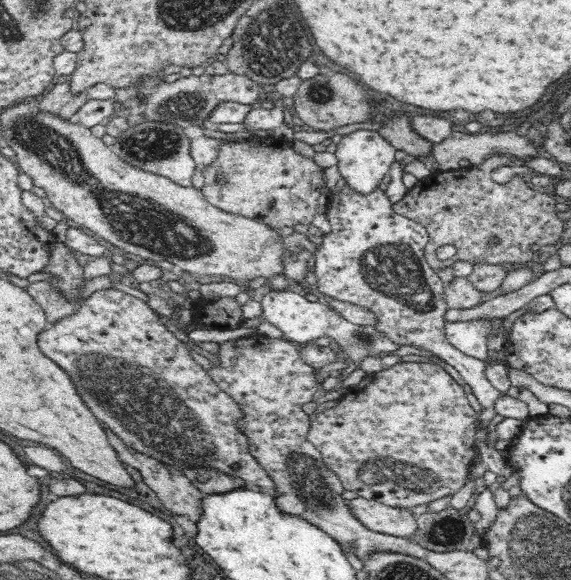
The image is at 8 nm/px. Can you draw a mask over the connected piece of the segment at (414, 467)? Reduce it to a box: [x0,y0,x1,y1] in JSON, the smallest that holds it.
[307,362,478,510]

